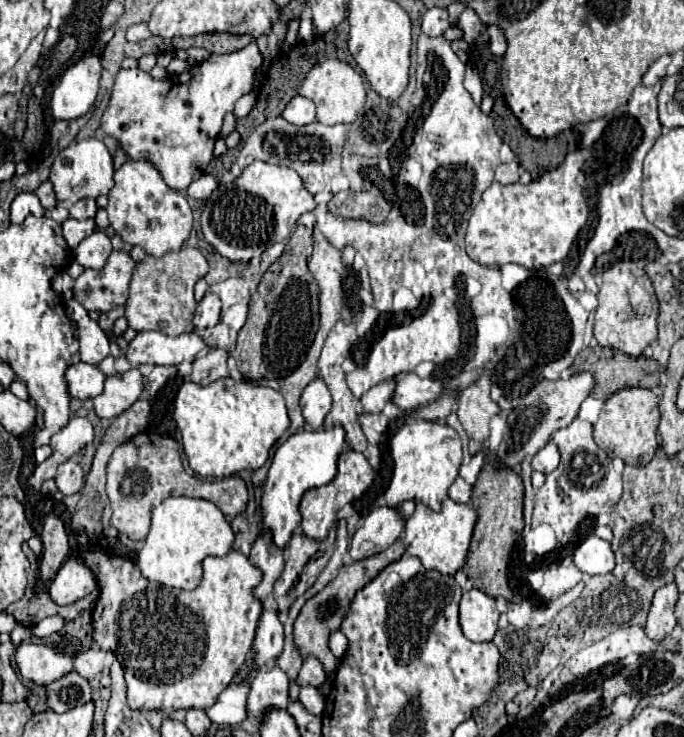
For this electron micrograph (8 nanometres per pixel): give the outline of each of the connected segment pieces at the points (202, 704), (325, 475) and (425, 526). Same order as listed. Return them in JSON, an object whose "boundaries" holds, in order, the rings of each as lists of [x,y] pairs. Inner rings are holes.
{"boundaries":[[[[83,545],[77,553],[77,559],[89,567],[93,571],[93,577],[97,581],[97,587],[99,587],[99,597],[95,601],[95,607],[93,607],[93,643],[101,649],[111,649],[111,653],[117,657],[117,661],[121,661],[123,669],[125,669],[125,681],[127,681],[127,701],[129,701],[129,707],[131,709],[191,709],[191,707],[197,707],[197,709],[207,709],[211,705],[217,703],[221,691],[233,681],[235,673],[239,671],[239,667],[245,663],[247,659],[247,653],[253,645],[253,639],[255,639],[255,629],[259,625],[259,619],[263,615],[263,603],[255,597],[255,587],[261,583],[261,569],[255,567],[241,551],[229,551],[227,555],[223,557],[207,557],[203,561],[203,579],[199,583],[197,589],[193,591],[179,591],[179,589],[169,589],[169,587],[163,587],[159,583],[151,583],[147,581],[141,571],[137,569],[137,565],[125,557],[115,557],[111,553],[107,553],[105,549],[97,547],[97,545]]],[[[333,427],[333,429],[317,429],[317,431],[299,431],[291,435],[273,455],[267,483],[263,489],[261,499],[261,511],[263,511],[263,525],[265,529],[273,531],[273,541],[279,547],[287,545],[287,539],[291,539],[295,527],[301,521],[299,515],[299,503],[307,489],[321,487],[333,481],[337,475],[337,459],[345,445],[345,429]]],[[[445,497],[441,511],[433,511],[425,503],[417,503],[415,513],[405,523],[401,539],[407,547],[407,553],[419,557],[425,569],[437,569],[443,575],[453,575],[465,563],[475,523],[477,513],[471,503],[455,503],[451,497]]]]}

